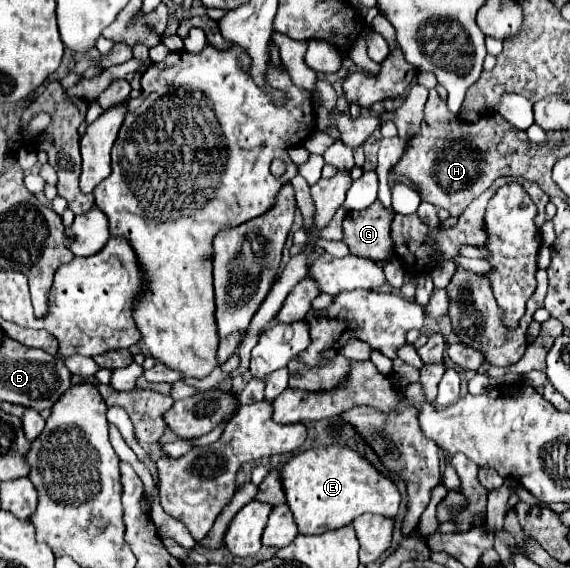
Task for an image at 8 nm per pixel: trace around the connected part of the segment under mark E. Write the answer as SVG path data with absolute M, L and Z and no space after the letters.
M313 447L293 455L279 469L287 505L301 535L319 535L351 525L363 513L395 517L399 511L399 491L367 459L347 447Z

